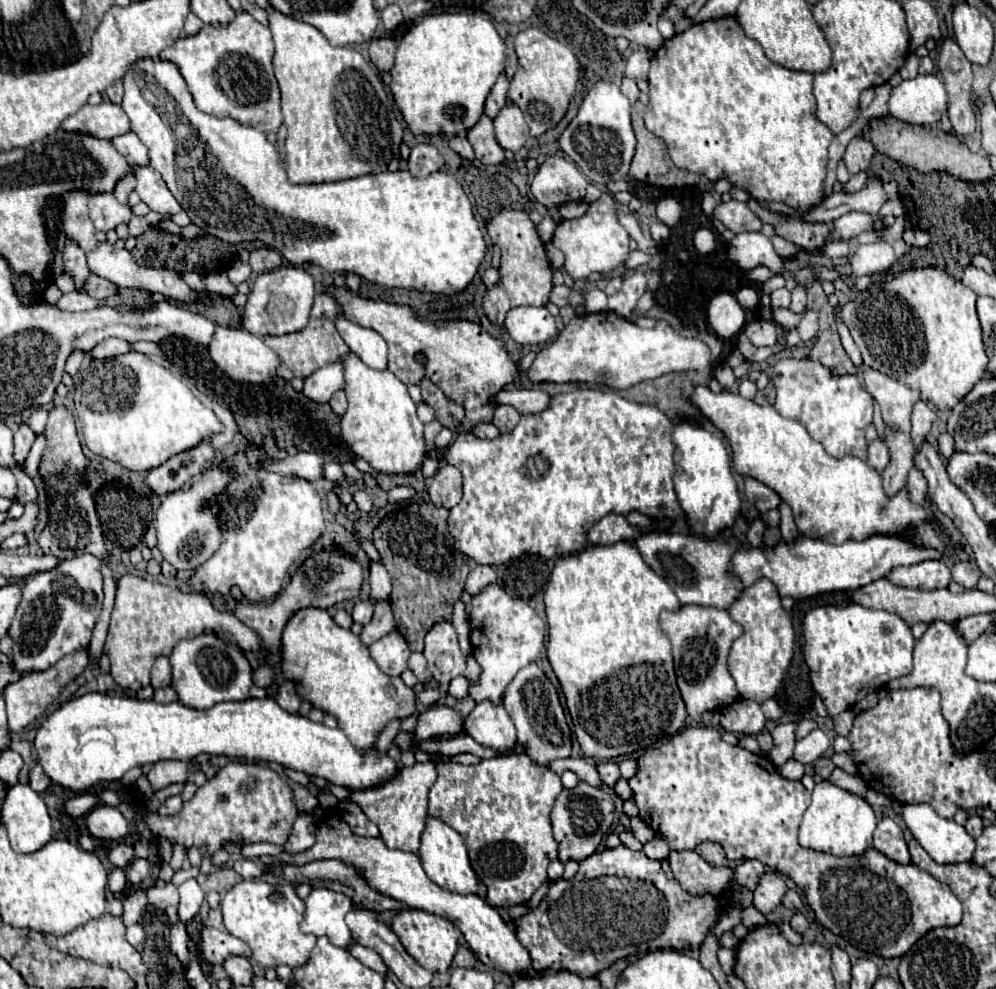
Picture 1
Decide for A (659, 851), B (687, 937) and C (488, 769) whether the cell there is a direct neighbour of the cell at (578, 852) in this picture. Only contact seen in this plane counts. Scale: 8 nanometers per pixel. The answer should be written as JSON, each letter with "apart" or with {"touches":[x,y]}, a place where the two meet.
{"A":"apart","B":{"touches":[589,855]},"C":{"touches":[551,823]}}

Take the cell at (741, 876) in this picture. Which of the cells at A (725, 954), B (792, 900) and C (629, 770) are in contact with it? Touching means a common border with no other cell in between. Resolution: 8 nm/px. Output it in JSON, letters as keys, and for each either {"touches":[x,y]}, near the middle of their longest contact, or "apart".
{"A":"apart","B":"apart","C":"apart"}

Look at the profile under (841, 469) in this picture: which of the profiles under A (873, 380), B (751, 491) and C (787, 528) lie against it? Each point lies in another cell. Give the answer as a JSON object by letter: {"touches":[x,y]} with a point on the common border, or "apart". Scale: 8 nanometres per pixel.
{"A":{"touches":[884,489]},"B":{"touches":[766,485]},"C":{"touches":[792,514]}}

